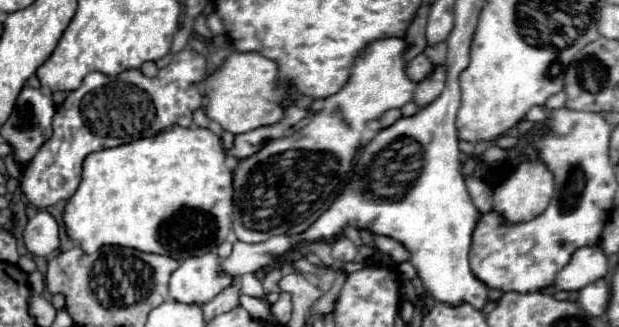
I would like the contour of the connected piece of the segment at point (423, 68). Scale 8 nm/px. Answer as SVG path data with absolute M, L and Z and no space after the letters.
M420 53L420 55L416 55L412 61L408 61L408 65L406 65L406 75L410 77L410 81L418 83L418 81L422 81L426 75L430 75L432 69L434 69L434 65L430 63L430 59L428 59L424 53Z

